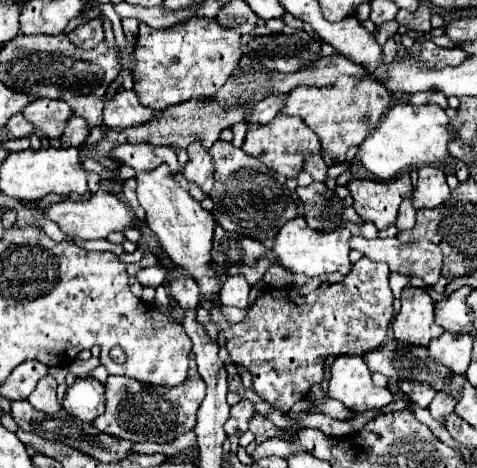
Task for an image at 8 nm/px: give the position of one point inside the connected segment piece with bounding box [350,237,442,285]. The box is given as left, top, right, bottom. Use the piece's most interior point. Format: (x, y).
(423, 259)

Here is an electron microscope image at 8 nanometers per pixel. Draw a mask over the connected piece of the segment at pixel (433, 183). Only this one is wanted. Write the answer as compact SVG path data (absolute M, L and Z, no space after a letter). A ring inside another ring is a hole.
M424 165L418 169L418 183L412 193L414 209L432 209L440 207L450 199L450 189L446 183L446 173L438 165Z

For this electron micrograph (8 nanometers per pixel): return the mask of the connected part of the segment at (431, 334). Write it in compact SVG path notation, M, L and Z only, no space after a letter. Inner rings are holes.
M404 287L400 301L402 309L392 321L394 339L428 347L432 339L438 339L444 333L442 327L434 325L434 301L422 287Z

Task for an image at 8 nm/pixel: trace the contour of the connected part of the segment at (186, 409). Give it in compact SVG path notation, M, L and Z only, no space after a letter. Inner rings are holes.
M190 363L188 379L178 387L154 387L142 385L130 377L108 377L106 381L106 411L94 419L94 427L100 433L130 439L170 443L178 435L192 431L196 425L196 411L204 399L204 383L198 375L196 363Z

